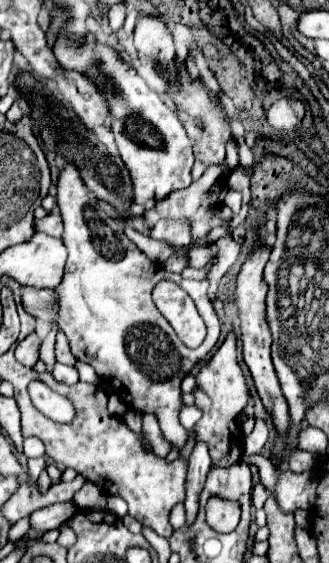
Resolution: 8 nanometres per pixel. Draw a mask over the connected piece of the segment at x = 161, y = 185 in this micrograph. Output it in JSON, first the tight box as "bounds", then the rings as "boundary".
{"bounds":[52,36,194,210],"boundary":[[[60,36],[54,42],[52,52],[64,70],[84,72],[86,68],[90,68],[92,62],[98,62],[98,70],[88,70],[88,78],[96,82],[96,86],[108,100],[110,116],[114,118],[110,120],[110,126],[120,158],[130,170],[130,178],[134,184],[134,202],[144,204],[148,210],[166,194],[190,186],[194,154],[184,126],[180,124],[176,114],[168,106],[164,106],[162,98],[152,92],[142,78],[138,78],[136,70],[130,72],[130,66],[122,62],[116,50],[106,46],[92,46],[90,42],[86,42],[82,48],[76,48],[68,40],[64,40],[64,36]]]}

